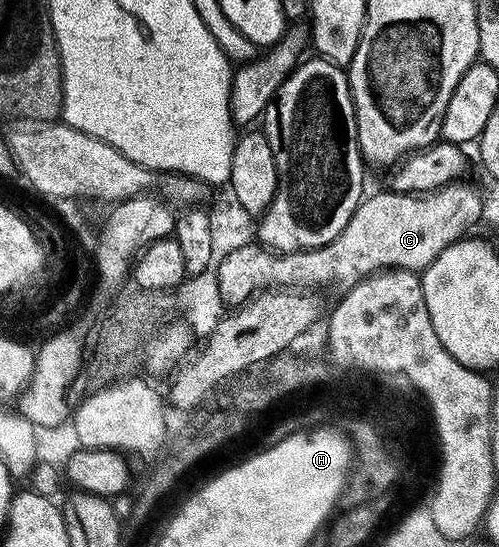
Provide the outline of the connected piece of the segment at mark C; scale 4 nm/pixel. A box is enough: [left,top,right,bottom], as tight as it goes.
[215,182,481,306]

